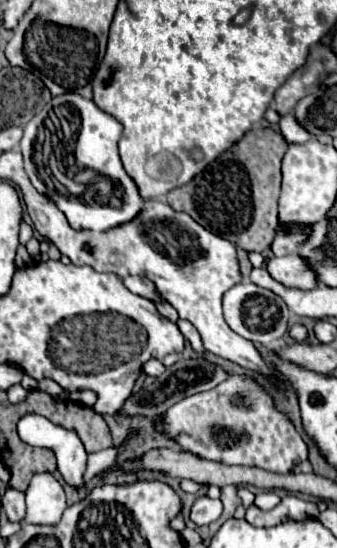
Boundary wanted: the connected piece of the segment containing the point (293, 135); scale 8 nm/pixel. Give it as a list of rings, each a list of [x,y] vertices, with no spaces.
[[[283,115],[279,121],[281,127],[281,135],[287,143],[305,143],[311,135],[297,123],[297,119],[293,119],[293,115]]]

